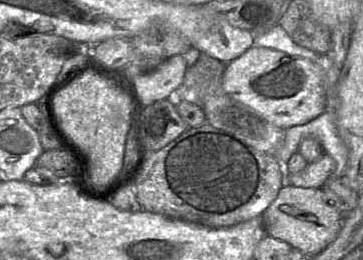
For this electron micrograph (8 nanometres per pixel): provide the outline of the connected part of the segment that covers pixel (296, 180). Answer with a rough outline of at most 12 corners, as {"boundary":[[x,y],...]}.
{"boundary":[[328,154],[285,182],[302,188],[323,189],[336,168]]}

